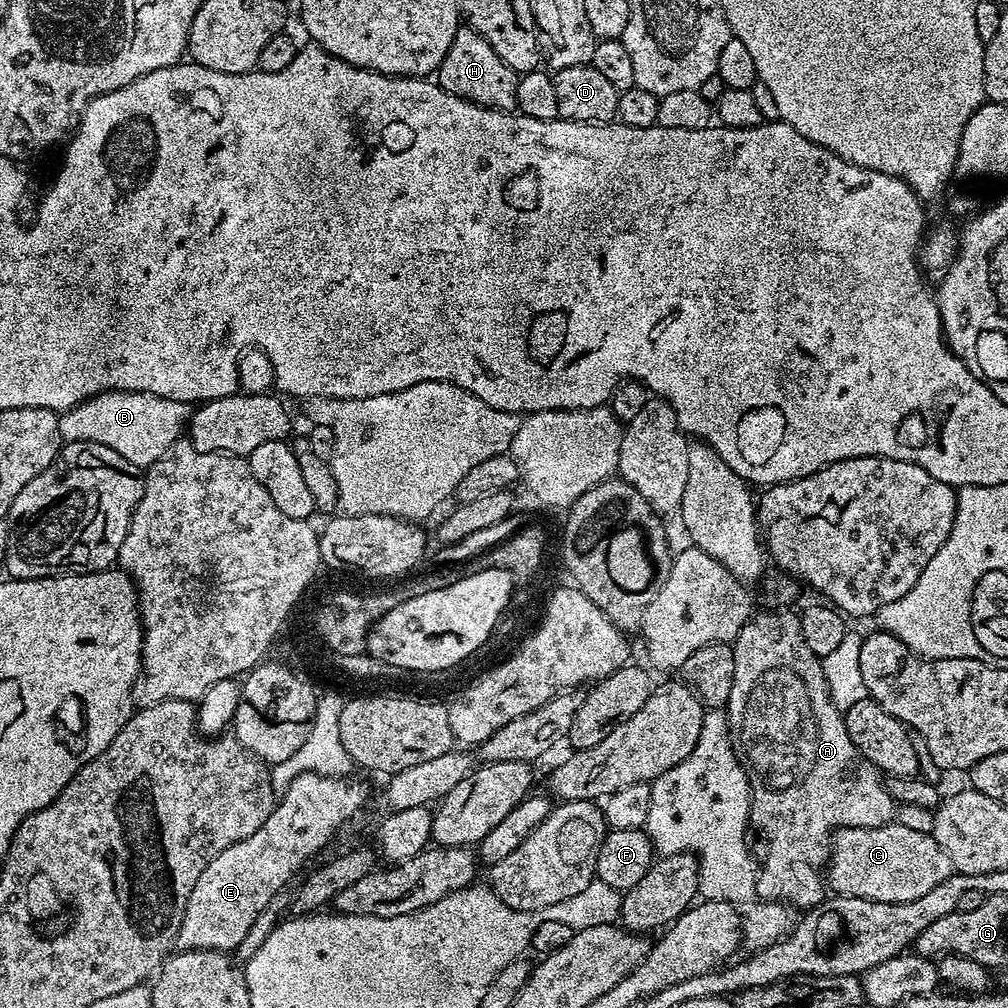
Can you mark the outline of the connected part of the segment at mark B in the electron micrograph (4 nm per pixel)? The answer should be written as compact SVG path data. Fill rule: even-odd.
M105 390L80 401L60 416L60 438L64 442L98 442L122 454L126 462L147 468L158 462L181 439L190 420L190 408L183 400L162 398L149 392Z

